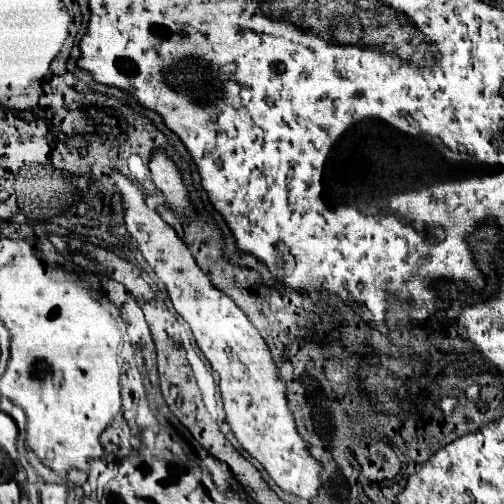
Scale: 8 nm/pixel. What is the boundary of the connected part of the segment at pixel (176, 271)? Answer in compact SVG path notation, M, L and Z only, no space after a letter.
M118 171L112 173L112 179L122 193L128 233L136 239L138 249L158 279L164 281L176 313L190 325L198 347L220 377L218 385L226 421L238 443L268 471L282 491L302 499L312 499L320 489L322 467L314 457L310 457L304 439L296 431L294 417L286 405L284 381L266 341L242 309L210 283L174 229L164 223L154 209L146 207L144 191Z

